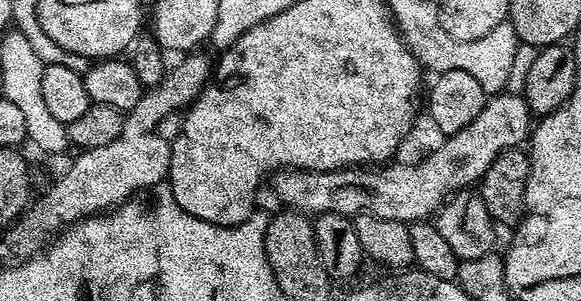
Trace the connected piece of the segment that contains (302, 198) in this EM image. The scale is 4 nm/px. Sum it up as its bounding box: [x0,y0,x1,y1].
[273,91,532,221]

